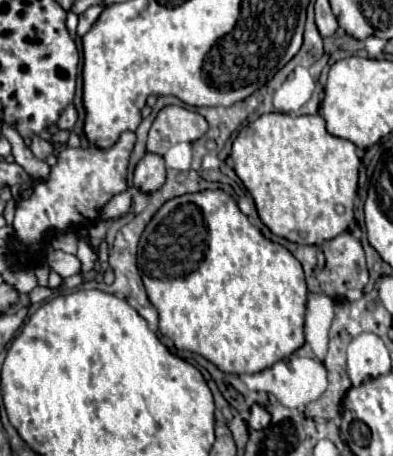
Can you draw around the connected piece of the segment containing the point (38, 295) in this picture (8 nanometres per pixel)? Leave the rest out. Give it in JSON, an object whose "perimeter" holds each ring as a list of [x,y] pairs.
{"perimeter":[[[34,287],[30,293],[28,293],[28,297],[30,297],[30,303],[40,303],[40,301],[44,301],[44,299],[48,299],[50,295],[56,295],[58,291],[52,291],[52,289],[48,289],[48,287]]]}

